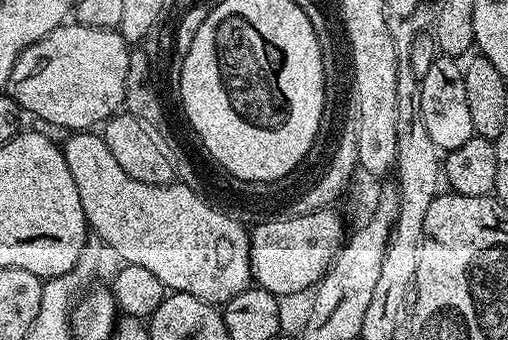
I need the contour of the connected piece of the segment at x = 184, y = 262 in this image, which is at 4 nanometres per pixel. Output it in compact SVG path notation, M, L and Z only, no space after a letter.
M76 130L63 141L64 161L74 178L82 214L93 233L97 232L118 255L124 264L146 266L172 292L194 294L208 304L223 306L253 283L250 262L250 232L236 221L235 215L207 204L201 193L179 182L147 184L138 182L114 162L114 154L106 146L103 135L92 130Z

